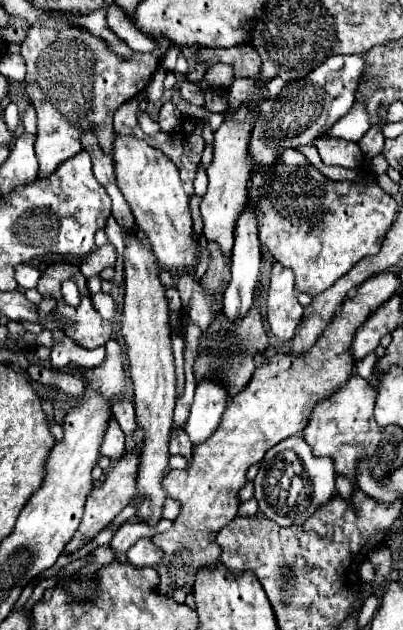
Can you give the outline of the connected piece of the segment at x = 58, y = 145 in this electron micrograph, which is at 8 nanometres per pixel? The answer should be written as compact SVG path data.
M63 18L51 20L49 24L43 24L43 26L35 24L27 30L25 40L21 42L21 56L25 58L25 64L27 64L25 92L31 98L37 118L39 118L39 130L37 130L37 140L35 140L35 156L39 156L37 178L49 176L51 172L55 172L55 168L63 160L79 154L81 152L79 136L89 126L95 126L95 132L99 134L101 150L111 152L113 136L115 136L115 132L113 132L115 110L147 88L147 84L157 68L157 60L161 60L165 50L171 46L171 42L167 42L165 38L155 38L155 40L159 44L159 48L155 52L151 52L151 54L135 52L131 60L121 60L113 52L107 50L107 44L103 44L103 40L91 36L89 32L85 32L81 28L73 28L73 26L65 24Z

